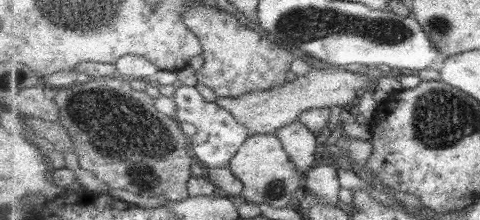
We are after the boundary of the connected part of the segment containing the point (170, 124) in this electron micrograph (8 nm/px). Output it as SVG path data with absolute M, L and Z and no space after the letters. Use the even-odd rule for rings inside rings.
M119 75L90 78L88 82L73 82L65 88L52 89L50 92L61 107L60 117L63 121L59 122L67 127L72 136L73 151L82 169L92 171L109 188L123 188L123 191L143 197L160 197L173 202L190 197L188 183L191 179L191 163L195 157L189 155L189 136L183 133L178 119L161 113L156 108L156 100L145 91L134 90L128 78ZM81 151L97 151L95 155L111 157L80 157Z

